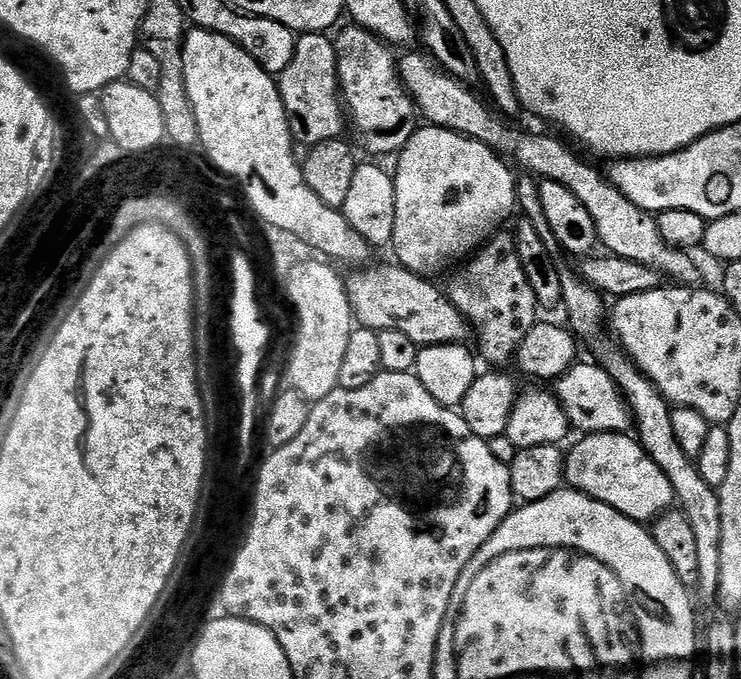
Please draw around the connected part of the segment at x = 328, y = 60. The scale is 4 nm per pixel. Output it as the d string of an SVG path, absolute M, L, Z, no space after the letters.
M319 32L297 35L294 58L290 66L280 73L278 87L293 141L311 146L341 139L343 132L340 131L346 128L346 109L342 103L336 69L336 46L327 35Z

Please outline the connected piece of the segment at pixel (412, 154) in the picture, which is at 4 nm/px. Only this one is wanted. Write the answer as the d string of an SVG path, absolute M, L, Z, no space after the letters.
M420 126L408 145L400 149L398 159L394 171L396 213L390 248L396 251L395 259L400 267L409 268L418 276L431 277L431 272L438 271L444 260L471 257L503 229L500 227L511 218L512 211L517 211L517 177L512 176L513 169L482 142L445 128Z

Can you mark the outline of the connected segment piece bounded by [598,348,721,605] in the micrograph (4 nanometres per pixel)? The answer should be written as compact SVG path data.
M616 348L604 351L598 357L598 362L601 367L606 369L620 392L623 393L629 411L633 415L635 431L638 430L637 439L651 460L669 478L680 510L686 514L687 521L693 527L694 538L697 539L699 566L699 582L696 583L694 589L695 601L699 605L700 603L715 603L721 572L721 502L719 493L717 489L703 481L695 461L687 456L678 445L677 439L674 437L671 407L656 387L650 383L647 376L629 360L623 351Z

